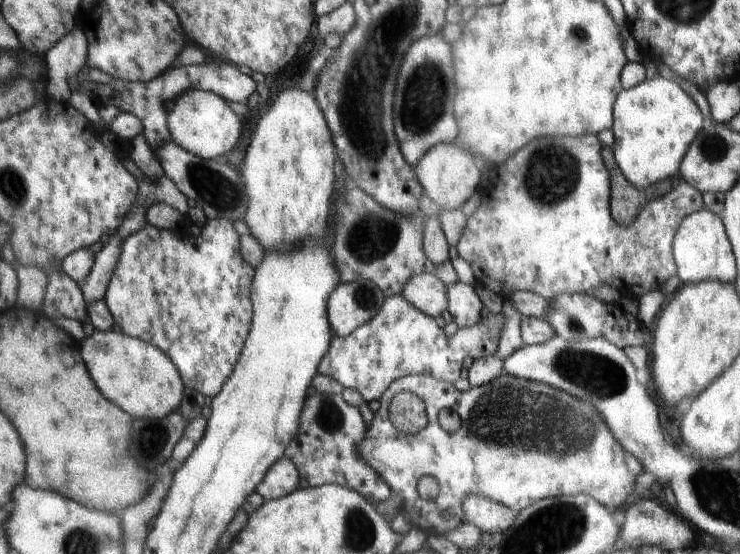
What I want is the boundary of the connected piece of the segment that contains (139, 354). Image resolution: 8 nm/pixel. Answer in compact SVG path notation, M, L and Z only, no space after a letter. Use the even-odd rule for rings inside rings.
M113 329L96 330L82 342L83 357L86 358L92 378L98 383L100 390L105 393L106 398L133 418L162 418L180 409L184 400L184 386L177 365L165 351L155 347L153 343Z

